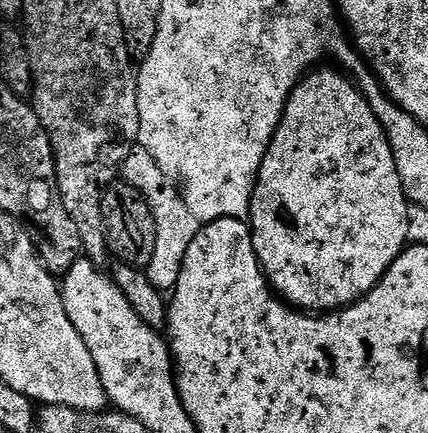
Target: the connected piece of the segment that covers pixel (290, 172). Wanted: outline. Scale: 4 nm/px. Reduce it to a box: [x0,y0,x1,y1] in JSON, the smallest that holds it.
[250,67,410,311]

